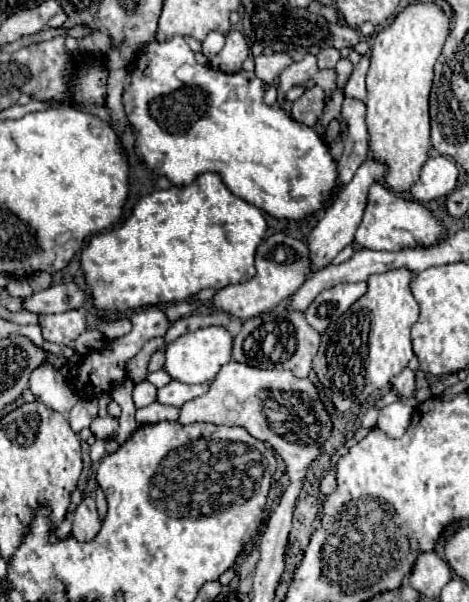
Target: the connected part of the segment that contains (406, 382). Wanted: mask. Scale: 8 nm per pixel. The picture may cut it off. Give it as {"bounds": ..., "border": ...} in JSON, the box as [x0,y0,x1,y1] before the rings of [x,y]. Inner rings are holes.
{"bounds":[392,367,416,397],"border":[[[406,367],[398,377],[392,379],[392,385],[394,385],[404,397],[410,397],[410,395],[414,393],[414,389],[416,389],[416,383],[414,383],[414,371]]]}

